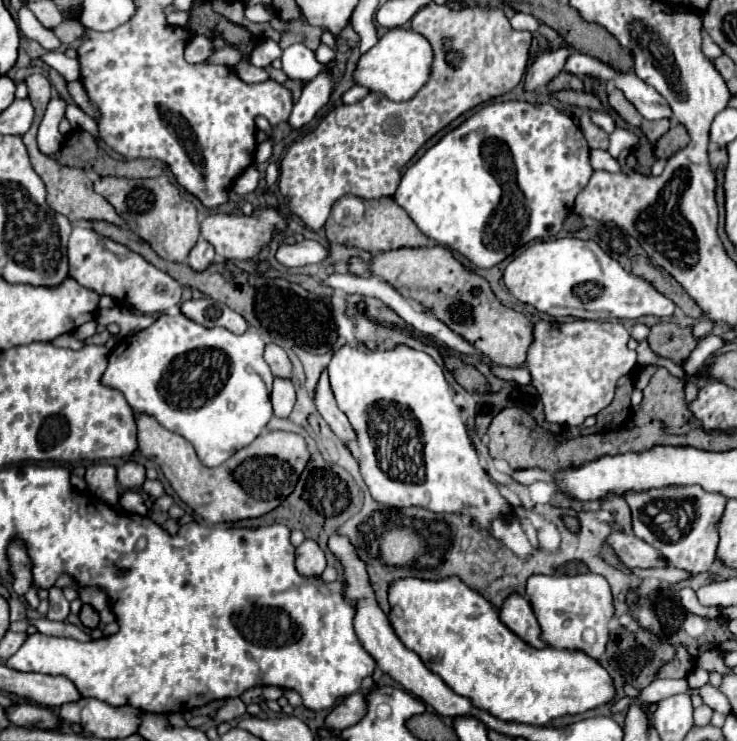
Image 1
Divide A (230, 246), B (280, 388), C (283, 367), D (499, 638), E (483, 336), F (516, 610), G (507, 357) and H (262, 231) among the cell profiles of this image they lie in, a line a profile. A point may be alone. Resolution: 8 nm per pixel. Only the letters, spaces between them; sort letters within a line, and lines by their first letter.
A H
B
C
D
E G
F

